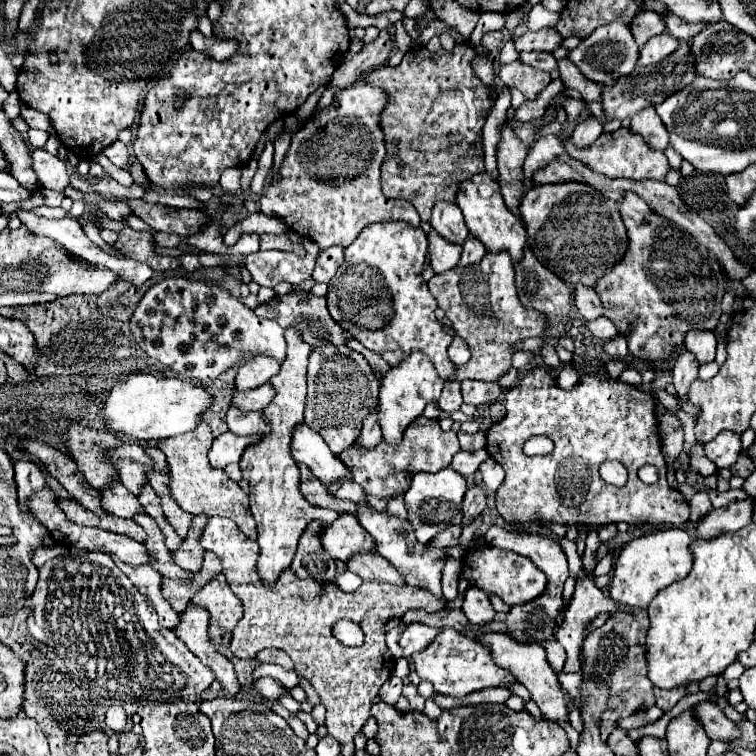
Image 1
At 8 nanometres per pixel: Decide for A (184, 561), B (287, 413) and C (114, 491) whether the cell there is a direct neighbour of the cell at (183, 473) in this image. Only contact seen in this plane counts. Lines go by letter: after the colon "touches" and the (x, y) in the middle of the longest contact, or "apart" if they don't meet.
A: touches (200, 514)
B: touches (252, 516)
C: apart

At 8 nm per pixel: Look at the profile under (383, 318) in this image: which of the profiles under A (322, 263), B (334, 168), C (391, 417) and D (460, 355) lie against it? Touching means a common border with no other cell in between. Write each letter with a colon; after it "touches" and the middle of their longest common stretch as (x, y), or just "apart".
A: touches (338, 266)
B: touches (378, 222)
C: touches (426, 357)
D: touches (449, 355)

